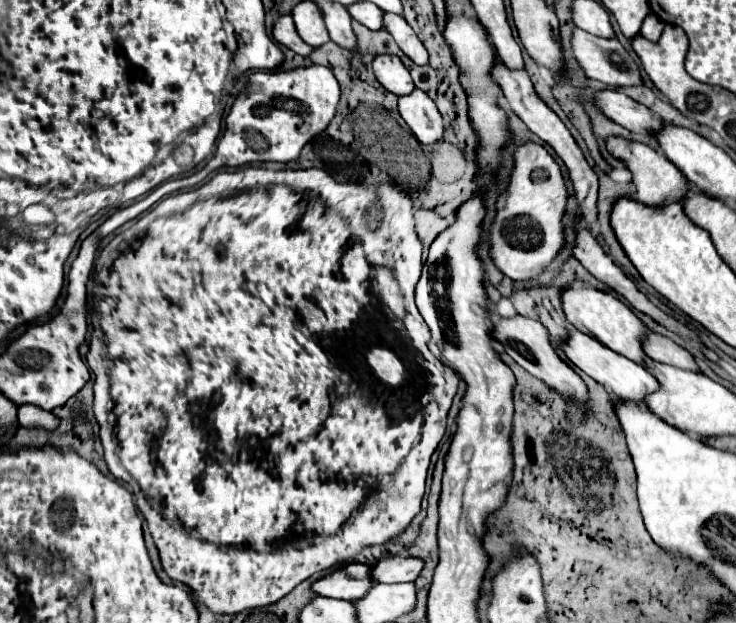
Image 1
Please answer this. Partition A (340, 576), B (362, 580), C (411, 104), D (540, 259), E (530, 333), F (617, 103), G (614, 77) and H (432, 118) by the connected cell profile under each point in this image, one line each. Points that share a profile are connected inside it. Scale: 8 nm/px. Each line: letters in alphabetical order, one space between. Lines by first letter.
A B
C H
D
E
F
G

